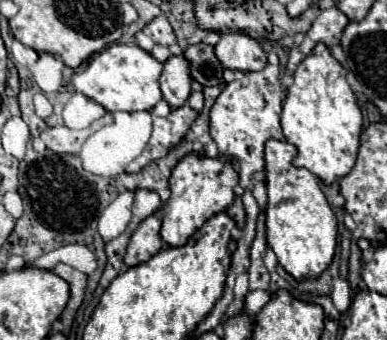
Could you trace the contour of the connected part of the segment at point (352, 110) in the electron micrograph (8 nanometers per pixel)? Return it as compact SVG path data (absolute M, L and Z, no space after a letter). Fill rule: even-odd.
M318 43L294 73L294 83L282 109L282 131L286 141L298 149L294 165L308 169L324 185L332 185L352 171L360 147L362 113L346 81L346 69L330 55L324 43Z

